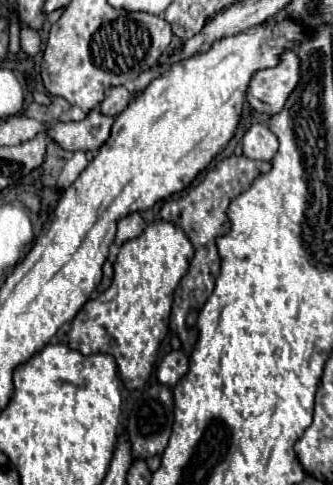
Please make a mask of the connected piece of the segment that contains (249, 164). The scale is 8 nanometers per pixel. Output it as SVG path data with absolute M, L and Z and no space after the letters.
M246 156L224 158L212 170L208 170L204 174L204 178L196 186L192 186L184 196L166 200L160 208L162 220L172 222L178 228L182 228L196 250L194 258L190 262L188 274L178 282L178 286L174 290L174 304L172 304L172 314L170 314L170 328L182 340L182 348L186 354L192 352L194 340L196 340L196 328L186 328L186 316L190 310L202 310L204 302L208 300L210 292L214 290L214 282L220 272L220 256L216 250L216 238L226 234L230 228L230 222L226 218L226 208L234 196L244 192L254 182L256 176L260 176L262 172L268 172L268 170L270 170L268 162L250 160Z

